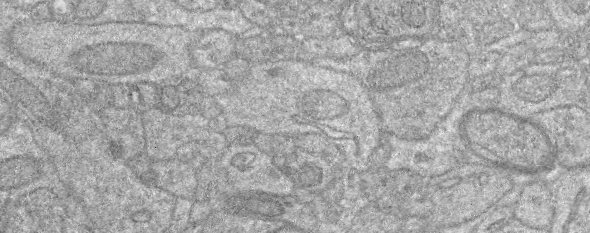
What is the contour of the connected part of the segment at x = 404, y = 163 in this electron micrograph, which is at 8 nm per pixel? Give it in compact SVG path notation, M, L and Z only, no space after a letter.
M468 81L450 112L438 123L435 129L426 138L408 140L394 134L385 134L384 140L390 145L390 154L384 164L384 168L390 173L406 169L418 174L424 179L428 179L442 175L456 167L454 149L457 143L461 142L463 139L463 124L473 110L473 106L470 106L470 95L472 92L471 85Z

